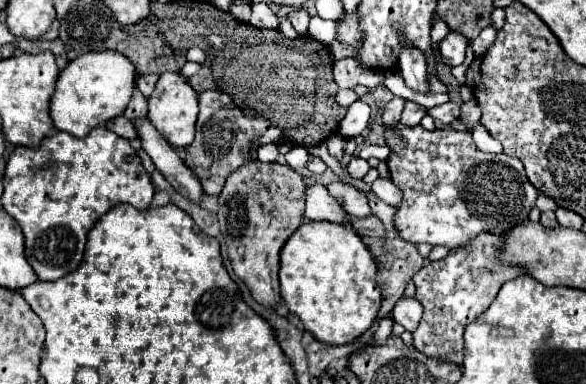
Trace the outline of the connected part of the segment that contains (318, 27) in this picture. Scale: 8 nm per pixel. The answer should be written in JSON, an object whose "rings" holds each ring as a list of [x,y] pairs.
{"rings":[[[312,16],[310,24],[308,24],[308,36],[318,42],[328,42],[334,36],[334,22],[322,20],[320,16]]]}

